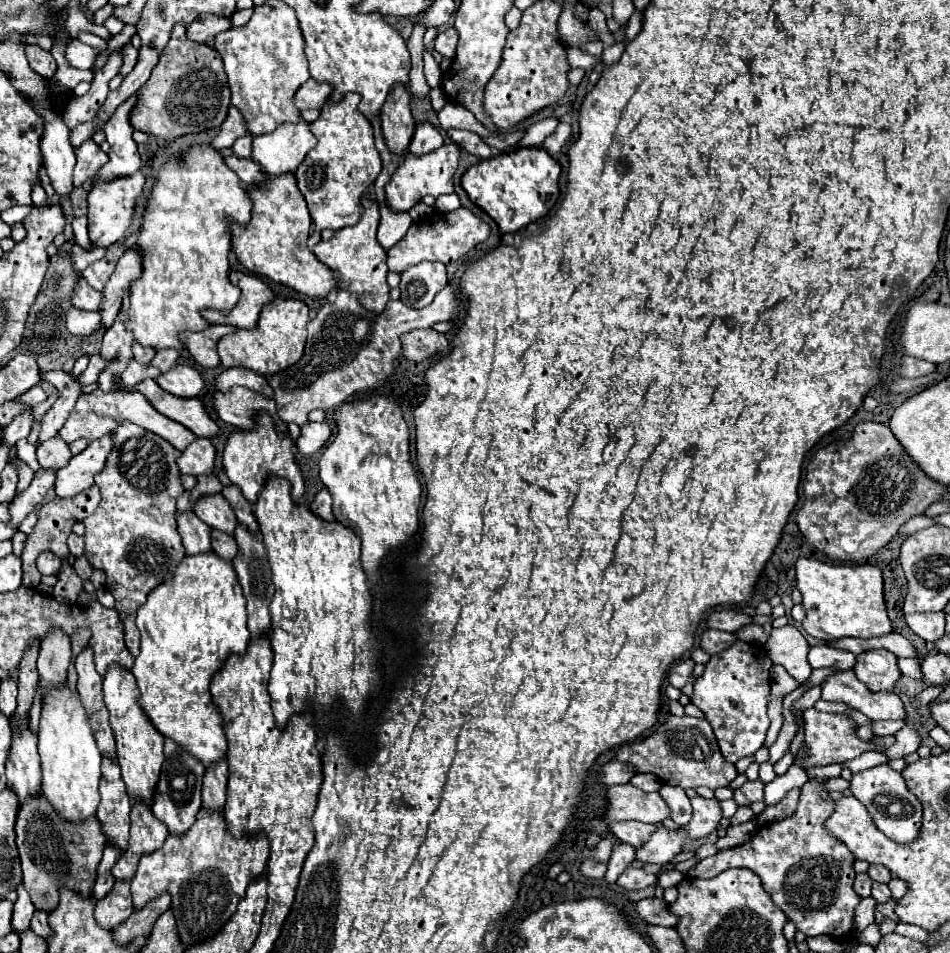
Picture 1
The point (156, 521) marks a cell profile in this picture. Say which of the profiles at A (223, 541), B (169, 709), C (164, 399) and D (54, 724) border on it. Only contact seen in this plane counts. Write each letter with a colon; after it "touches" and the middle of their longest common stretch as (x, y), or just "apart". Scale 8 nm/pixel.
A: apart
B: touches (146, 601)
C: apart
D: apart

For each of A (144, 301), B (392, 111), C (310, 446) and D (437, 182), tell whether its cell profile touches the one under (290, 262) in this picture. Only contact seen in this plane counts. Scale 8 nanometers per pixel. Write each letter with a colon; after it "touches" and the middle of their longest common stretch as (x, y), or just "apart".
A: touches (239, 222)
B: apart
C: apart
D: apart

